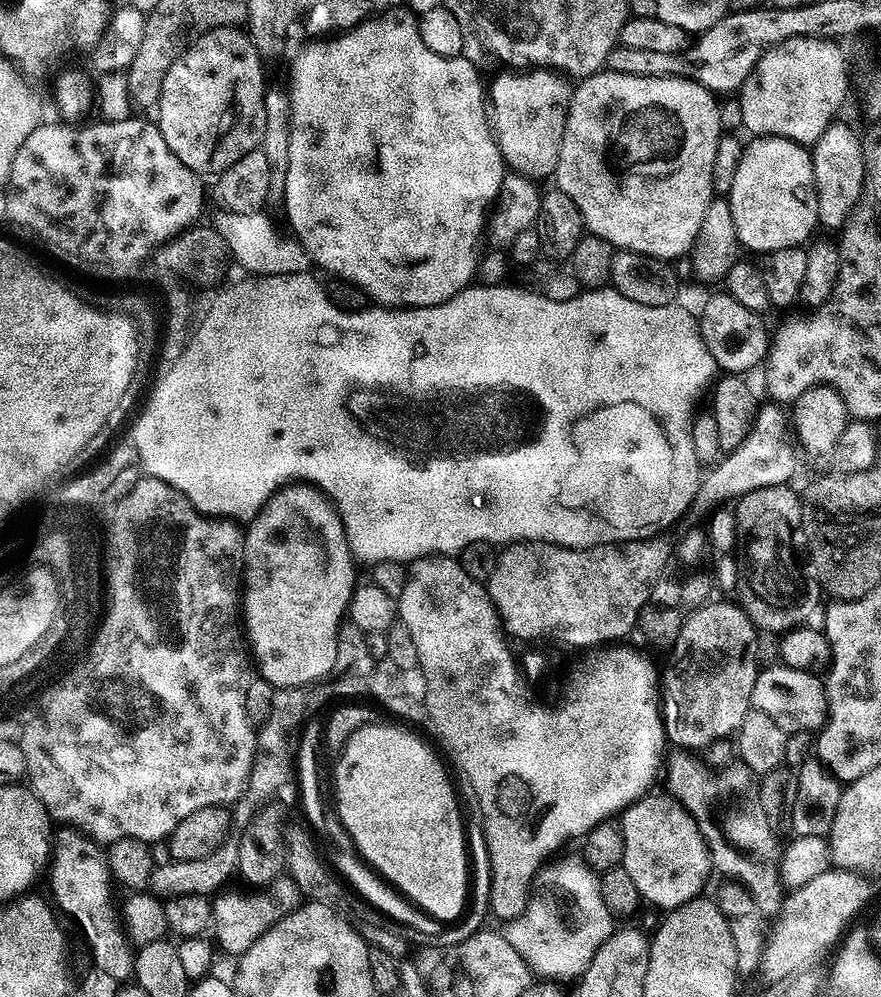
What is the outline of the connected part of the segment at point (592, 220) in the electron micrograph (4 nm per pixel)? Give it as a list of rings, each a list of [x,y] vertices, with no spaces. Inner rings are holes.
[[[601,70],[592,76],[585,76],[572,89],[572,101],[566,118],[566,130],[562,134],[562,150],[558,150],[558,166],[554,173],[554,184],[574,201],[574,206],[584,219],[584,227],[591,235],[612,244],[613,249],[637,252],[653,256],[659,260],[673,262],[687,257],[695,246],[699,226],[706,215],[707,207],[714,197],[712,191],[712,171],[714,170],[714,150],[722,135],[720,126],[720,106],[717,97],[702,85],[686,77],[635,77],[634,74]]]

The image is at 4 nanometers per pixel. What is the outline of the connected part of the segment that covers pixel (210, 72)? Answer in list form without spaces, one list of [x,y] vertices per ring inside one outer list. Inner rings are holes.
[[[229,26],[202,34],[178,57],[174,66],[166,70],[166,78],[162,78],[160,103],[154,112],[155,123],[160,125],[166,146],[170,146],[170,150],[174,150],[174,154],[178,154],[178,158],[182,158],[182,162],[198,174],[221,174],[244,154],[259,149],[264,139],[266,79],[264,68],[260,65],[262,55],[252,44],[248,32],[240,30],[239,27]]]

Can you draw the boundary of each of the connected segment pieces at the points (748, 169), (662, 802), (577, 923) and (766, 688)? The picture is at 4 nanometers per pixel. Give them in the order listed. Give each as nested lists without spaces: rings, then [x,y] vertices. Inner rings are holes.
[[[757,136],[749,139],[744,146],[742,162],[738,162],[732,189],[726,193],[726,197],[733,212],[737,238],[747,251],[749,248],[752,252],[767,254],[774,250],[798,248],[809,239],[807,236],[812,231],[817,231],[818,198],[812,154],[805,145],[796,144],[793,140],[781,136]]]
[[[668,794],[641,796],[619,813],[618,823],[622,830],[622,842],[624,843],[622,867],[626,870],[626,874],[630,874],[634,886],[638,886],[641,901],[648,903],[649,900],[656,908],[671,910],[697,899],[703,893],[700,891],[703,890],[704,883],[708,880],[708,872],[710,873],[708,848],[704,845],[699,828],[678,800]]]
[[[579,855],[563,856],[545,864],[536,873],[528,905],[506,929],[510,946],[522,954],[537,977],[549,981],[578,978],[586,966],[590,966],[594,954],[598,954],[598,946],[614,931],[612,911],[602,902],[599,875]]]
[[[779,662],[761,667],[754,682],[752,708],[762,714],[767,714],[777,726],[789,732],[815,733],[823,725],[828,703],[825,700],[824,681],[816,672],[794,670]]]

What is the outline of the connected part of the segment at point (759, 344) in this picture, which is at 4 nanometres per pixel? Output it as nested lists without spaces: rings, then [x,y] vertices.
[[[717,291],[717,296],[712,296],[704,304],[704,309],[698,312],[700,321],[700,333],[706,342],[706,350],[710,350],[710,354],[717,369],[723,370],[728,374],[748,374],[751,368],[756,368],[765,363],[768,358],[768,350],[770,347],[770,328],[764,325],[765,317],[754,310],[746,310],[746,306],[741,306],[734,298],[730,298],[727,292]]]

